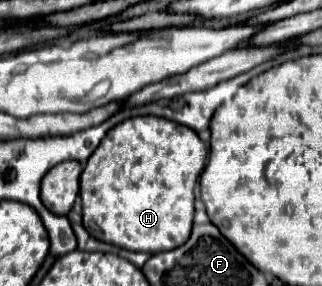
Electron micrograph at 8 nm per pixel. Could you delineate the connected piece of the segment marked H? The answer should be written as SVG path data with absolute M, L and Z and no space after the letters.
M135 116L107 132L81 174L83 224L91 236L135 252L165 252L189 240L195 186L207 162L207 146L183 124Z

